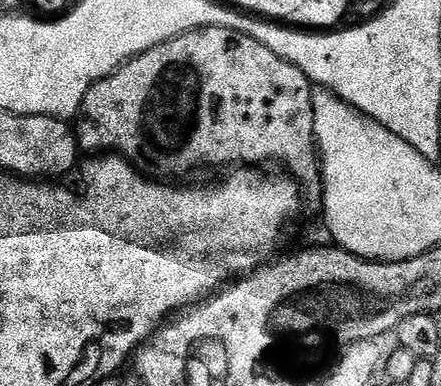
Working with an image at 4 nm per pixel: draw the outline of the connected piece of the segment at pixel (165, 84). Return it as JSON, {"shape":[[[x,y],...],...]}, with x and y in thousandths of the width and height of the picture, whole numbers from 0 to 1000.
{"shape":[[[444,73],[431,83],[420,83],[410,93],[401,93],[395,104],[381,104],[370,109],[361,119],[351,119],[342,130],[333,130],[324,140],[302,148],[299,155],[290,155],[288,163],[277,166],[272,176],[265,176],[243,202],[234,202],[224,212],[215,212],[197,233],[197,244],[188,254],[188,264],[179,272],[179,288],[172,293],[170,311],[170,350],[175,355],[175,370],[181,391],[193,399],[263,399],[277,404],[281,415],[293,417],[313,446],[340,459],[354,461],[365,472],[410,472],[426,446],[438,446],[444,435],[510,435],[508,440],[526,438],[531,430],[592,430],[583,425],[649,425],[653,453],[662,464],[671,466],[676,479],[687,490],[689,505],[726,510],[732,497],[730,477],[732,459],[728,453],[728,417],[723,412],[723,396],[719,389],[719,360],[710,339],[714,337],[714,295],[710,293],[710,277],[705,275],[705,254],[710,251],[710,231],[714,220],[710,210],[696,202],[696,192],[687,192],[687,181],[678,181],[678,171],[669,171],[660,161],[651,161],[642,150],[633,150],[633,140],[624,140],[624,130],[615,130],[605,119],[596,119],[596,109],[580,91],[562,93],[551,88],[542,78],[515,78],[512,73]]]}

